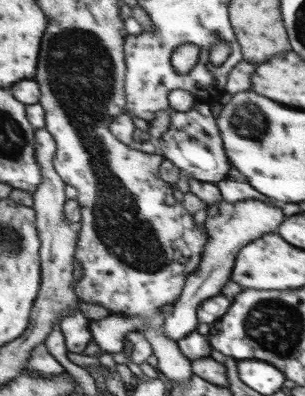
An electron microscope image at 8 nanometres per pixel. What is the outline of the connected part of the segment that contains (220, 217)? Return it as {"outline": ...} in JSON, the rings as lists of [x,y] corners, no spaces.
{"outline":[[[256,199],[228,203],[222,200],[206,208],[206,220],[209,233],[209,243],[206,245],[201,267],[189,276],[180,299],[175,304],[172,314],[164,317],[164,337],[180,342],[188,334],[196,331],[198,323],[198,308],[207,299],[222,294],[225,285],[231,280],[237,255],[246,245],[260,239],[266,233],[276,233],[278,227],[284,223],[286,215],[280,207],[268,205]]]}

